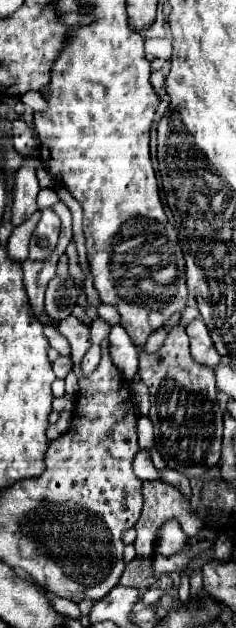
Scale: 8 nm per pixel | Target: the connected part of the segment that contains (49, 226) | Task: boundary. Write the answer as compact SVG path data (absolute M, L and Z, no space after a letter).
M41 209L41 219L29 239L29 259L47 259L59 239L61 221L53 209Z

